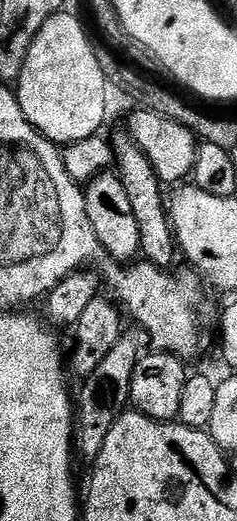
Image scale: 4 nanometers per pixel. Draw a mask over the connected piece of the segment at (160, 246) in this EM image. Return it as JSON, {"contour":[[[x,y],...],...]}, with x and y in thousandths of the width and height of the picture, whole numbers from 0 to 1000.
{"contour":[[[549,259],[477,263],[473,282],[489,301],[489,336],[523,349],[523,367],[540,370],[540,382],[557,388],[557,411],[574,411],[574,426],[591,434],[595,489],[612,505],[654,507],[675,518],[730,516],[743,463],[692,376],[684,384],[692,355],[667,344],[641,311],[624,311],[624,303],[582,286],[582,278]]]}

